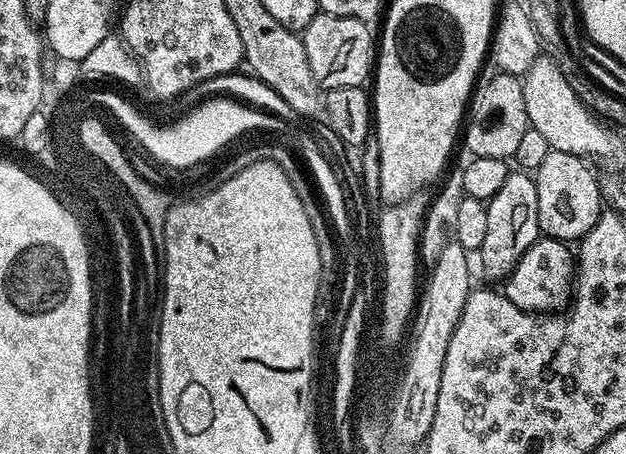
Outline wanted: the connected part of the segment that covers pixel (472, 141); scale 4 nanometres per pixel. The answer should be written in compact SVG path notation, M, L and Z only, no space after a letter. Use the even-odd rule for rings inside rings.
M493 73L486 83L481 81L476 84L463 123L463 143L465 139L470 156L512 160L523 133L530 130L527 105L523 105L523 82L518 76Z

